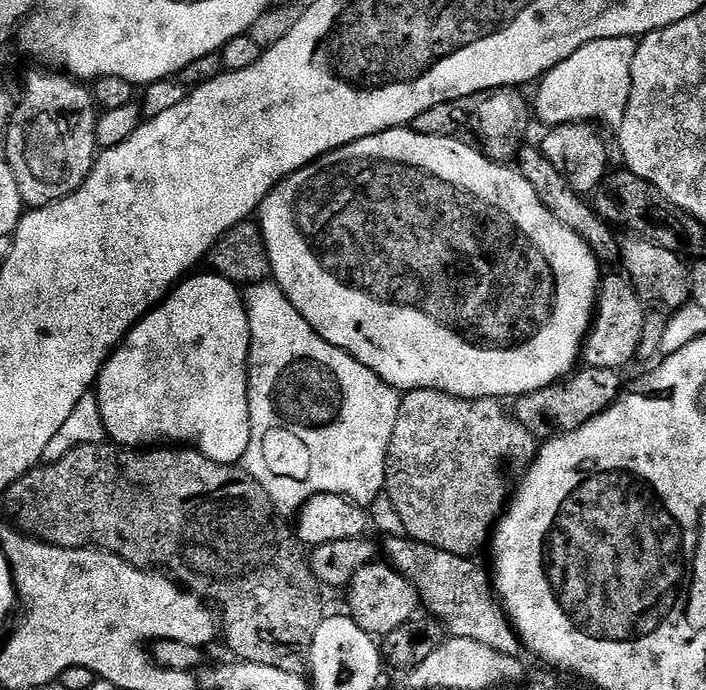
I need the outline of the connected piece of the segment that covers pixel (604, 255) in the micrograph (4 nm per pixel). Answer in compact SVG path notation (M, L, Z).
M521 147L518 153L518 161L520 160L518 171L521 176L527 178L530 186L534 186L541 203L548 209L548 215L561 229L566 228L564 230L569 233L577 232L579 236L584 237L601 261L607 262L612 259L615 261L620 255L620 244L612 237L613 229L605 224L585 201L584 204L580 201L583 199L569 187L566 178L558 174L558 170L554 170L554 166L550 166L550 162L542 155L539 147L528 147Z

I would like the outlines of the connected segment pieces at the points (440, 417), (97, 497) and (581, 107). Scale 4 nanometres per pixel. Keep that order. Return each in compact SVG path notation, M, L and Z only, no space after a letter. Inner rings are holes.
M415 388L401 395L398 418L388 447L384 486L386 497L409 540L469 558L475 557L475 552L489 543L494 525L506 508L502 503L502 486L498 478L494 478L494 470L502 456L510 452L518 454L520 430L516 417L500 404L503 403L496 398L467 400L433 388Z
M105 442L102 444L83 444L70 450L64 457L55 462L44 462L31 468L22 478L18 478L2 494L4 508L8 511L7 519L19 531L45 544L53 544L55 548L102 548L113 552L135 568L159 570L175 580L181 588L199 596L201 600L218 609L222 621L222 636L228 639L232 647L233 657L239 658L246 664L261 664L262 666L278 666L296 670L305 663L306 650L311 648L316 628L321 622L320 600L316 597L318 582L310 570L305 553L298 543L293 529L283 524L268 495L258 486L258 482L243 467L234 464L219 464L206 458L201 452L187 446L156 446L151 450L122 448L118 444Z
M623 36L586 42L582 50L574 50L566 62L558 62L558 66L540 77L535 85L535 119L537 116L544 126L596 122L592 120L619 126L630 98L630 78L636 46L637 41L633 37Z

